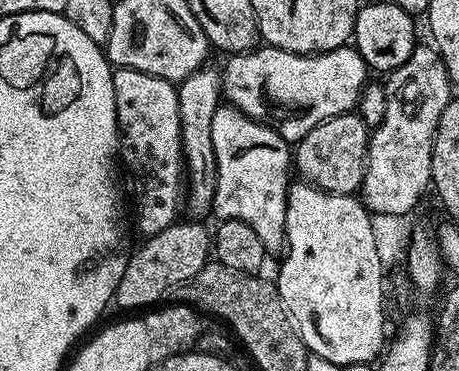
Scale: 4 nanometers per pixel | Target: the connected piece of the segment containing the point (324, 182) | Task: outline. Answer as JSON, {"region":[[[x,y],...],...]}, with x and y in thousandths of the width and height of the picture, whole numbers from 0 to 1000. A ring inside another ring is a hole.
{"region":[[[776,302],[723,313],[671,367],[662,367],[645,388],[636,415],[636,437],[660,482],[680,501],[693,501],[725,523],[771,523],[789,509],[789,477],[797,461],[797,396],[806,391],[808,353],[793,323]]]}

